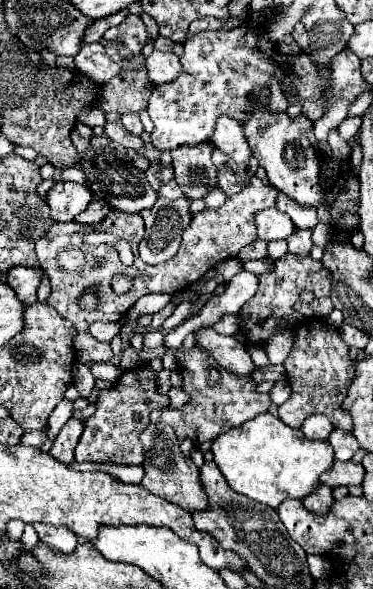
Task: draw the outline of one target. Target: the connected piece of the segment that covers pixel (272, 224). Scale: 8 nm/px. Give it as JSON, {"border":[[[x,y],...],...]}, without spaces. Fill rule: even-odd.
{"border":[[[277,208],[261,210],[261,214],[257,214],[255,218],[255,226],[257,226],[257,238],[265,242],[283,240],[295,230],[293,222],[285,214],[281,214]]]}

